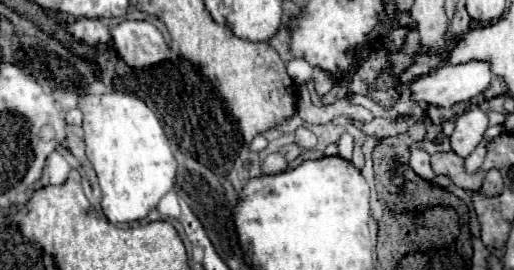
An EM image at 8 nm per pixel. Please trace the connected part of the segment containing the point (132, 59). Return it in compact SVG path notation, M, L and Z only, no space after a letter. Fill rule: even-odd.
M125 20L113 30L113 48L133 68L145 68L167 58L167 44L163 34L151 22Z

